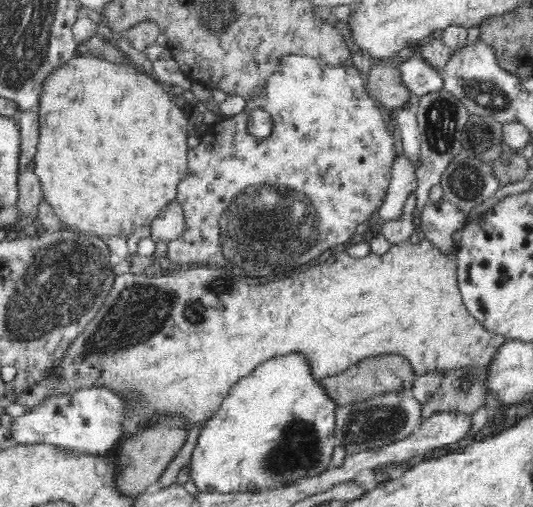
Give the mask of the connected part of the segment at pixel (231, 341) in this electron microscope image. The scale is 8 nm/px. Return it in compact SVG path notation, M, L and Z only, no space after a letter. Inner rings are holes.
M420 233L418 235L420 235L419 242L413 242L413 238L411 238L411 240L407 239L400 243L390 243L389 250L385 254L381 254L381 256L369 252L363 258L357 258L343 251L336 256L335 261L332 263L316 264L306 272L298 274L293 272L296 270L295 267L293 270L283 273L287 278L283 278L283 280L275 278L275 282L265 282L265 284L262 282L256 282L255 284L235 282L235 278L231 278L231 276L227 278L223 274L223 270L215 270L215 292L213 292L213 270L201 265L189 265L186 270L175 266L174 270L169 274L160 276L153 274L153 278L149 278L149 274L143 272L141 274L121 274L115 278L105 305L99 309L98 315L87 324L85 332L71 344L71 348L67 350L62 364L59 364L57 368L51 368L45 380L30 387L27 391L20 392L16 396L16 402L28 406L28 410L31 410L31 408L41 404L41 401L44 401L47 397L57 395L59 392L69 392L71 389L90 387L91 385L107 385L107 387L114 388L115 391L130 396L131 400L134 400L134 407L131 408L131 420L127 422L122 435L127 438L129 433L135 431L135 428L143 426L146 417L156 415L159 412L187 416L191 427L197 422L206 421L220 407L234 384L237 384L245 376L249 376L261 363L267 362L274 356L290 352L302 352L309 357L317 380L346 371L352 364L358 363L364 358L387 353L405 355L417 375L426 375L435 371L447 372L459 367L489 366L495 360L495 356L498 355L499 348L509 339L502 334L485 328L475 316L469 313L467 306L463 302L461 289L459 289L457 252L443 252L427 237Z

